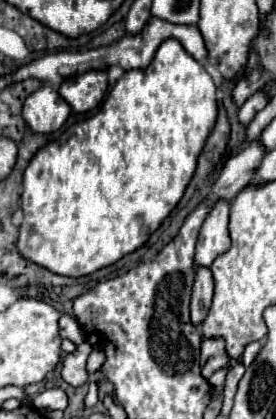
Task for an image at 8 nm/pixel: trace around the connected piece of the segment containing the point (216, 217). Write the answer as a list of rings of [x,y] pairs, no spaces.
[[[218,199],[210,213],[206,215],[198,243],[196,243],[196,265],[210,267],[212,261],[230,249],[230,235],[228,235],[228,215],[230,215],[230,201]]]

